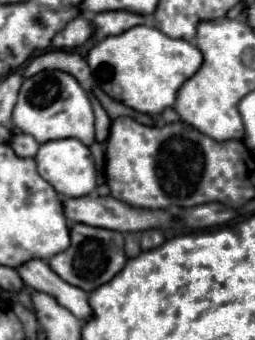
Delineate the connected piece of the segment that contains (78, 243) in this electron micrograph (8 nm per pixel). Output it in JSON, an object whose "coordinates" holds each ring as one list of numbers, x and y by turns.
{"coordinates":[[73,224,69,230,71,244,67,250,51,256,49,266,55,274,59,274,67,284,77,286,85,292,93,292,101,284,109,282,127,262,123,256,123,234,105,228,93,228,87,224]]}

